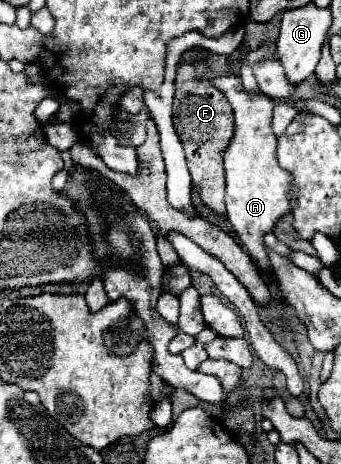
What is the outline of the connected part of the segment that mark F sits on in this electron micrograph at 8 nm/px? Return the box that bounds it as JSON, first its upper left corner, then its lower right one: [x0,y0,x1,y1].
[173,63,233,215]

